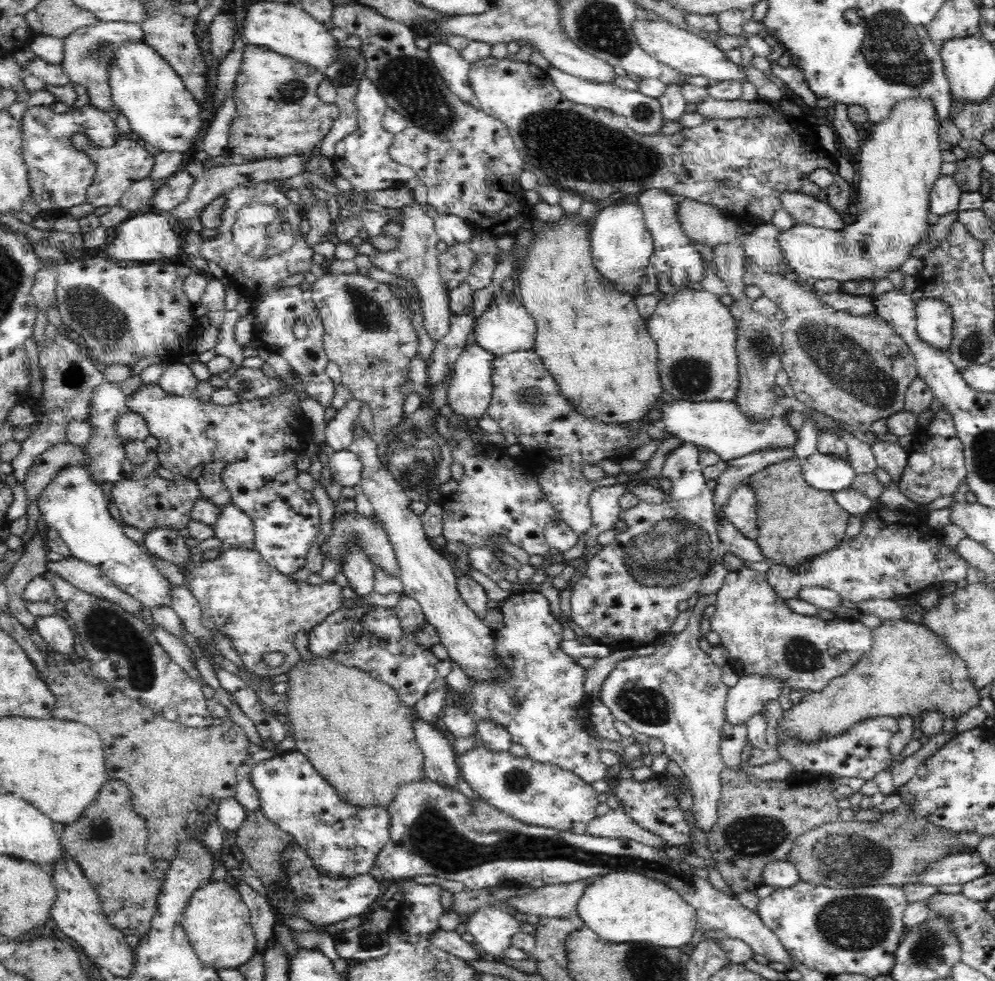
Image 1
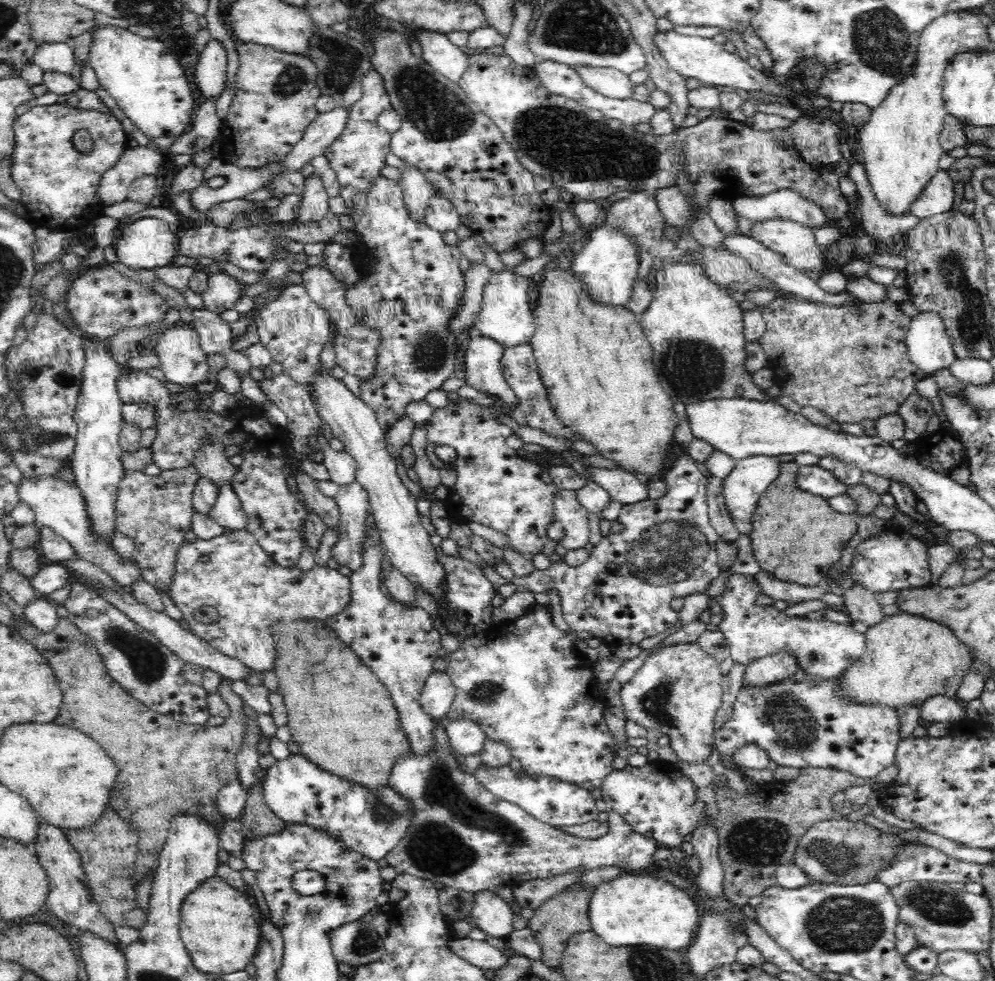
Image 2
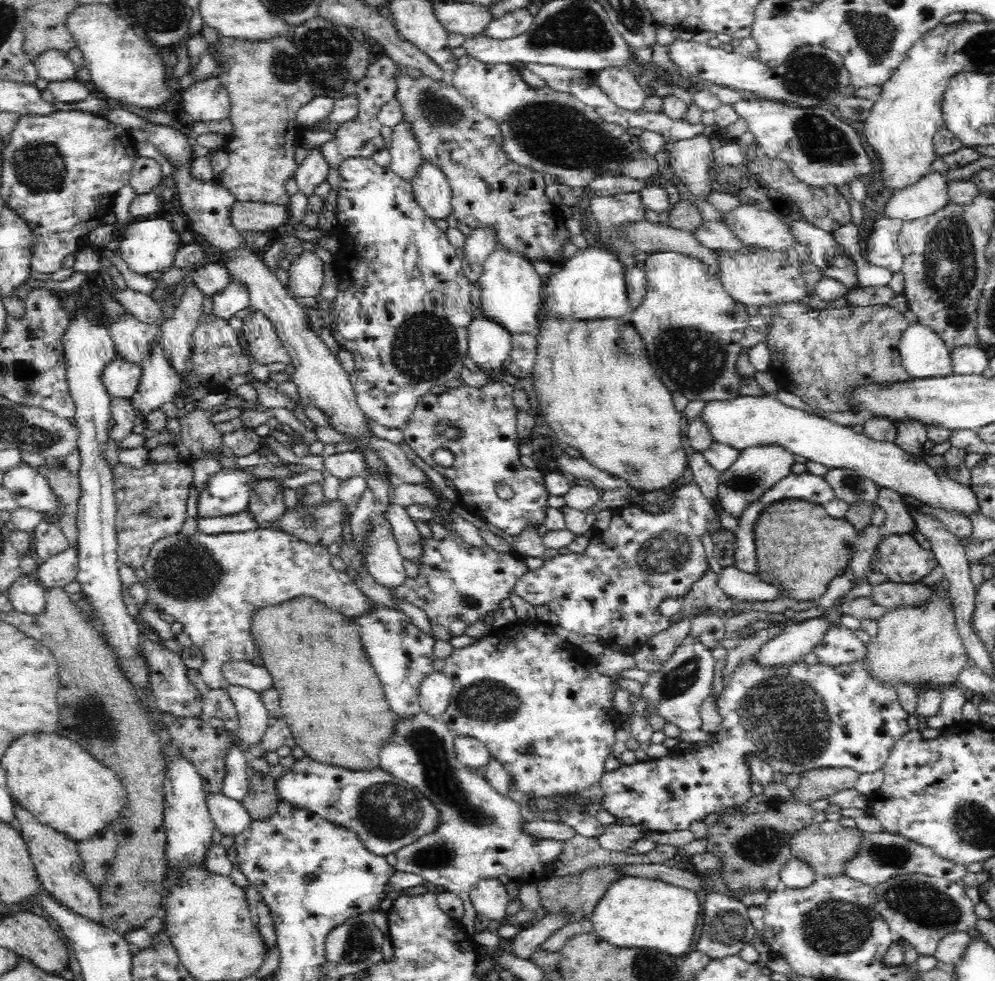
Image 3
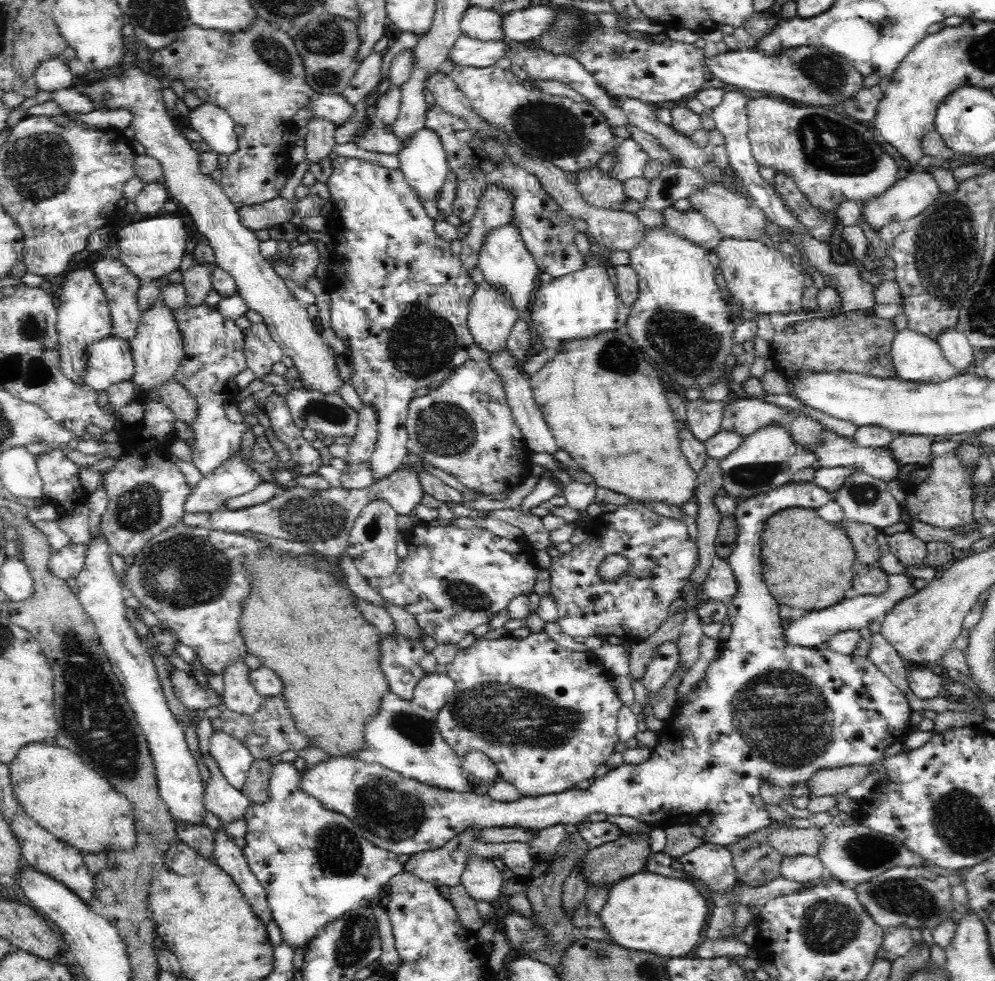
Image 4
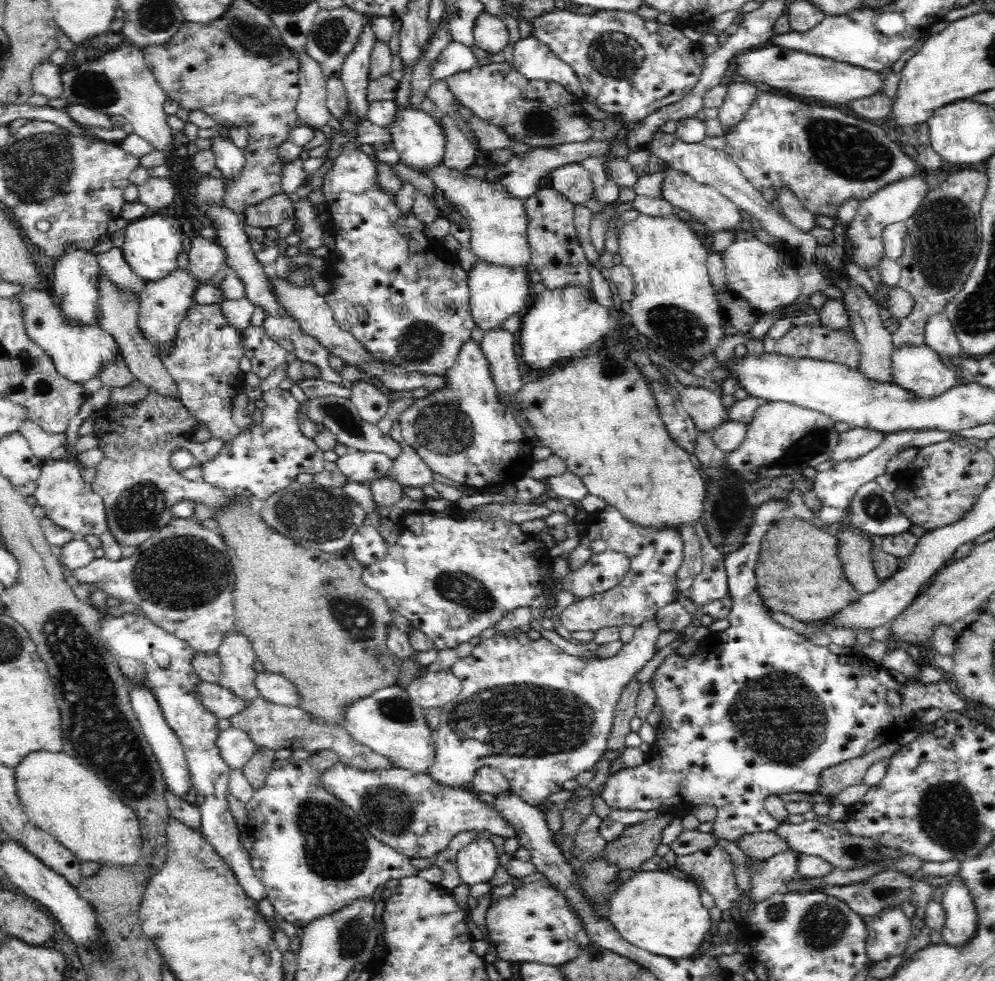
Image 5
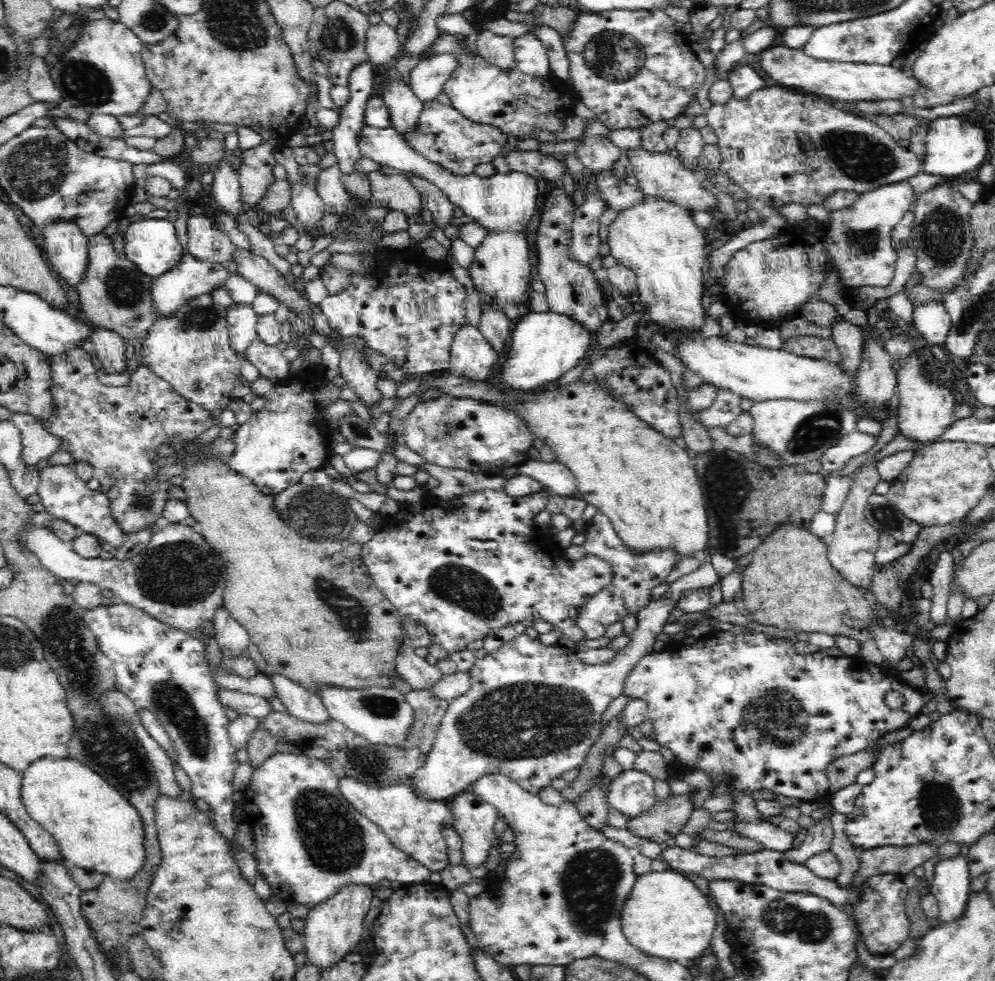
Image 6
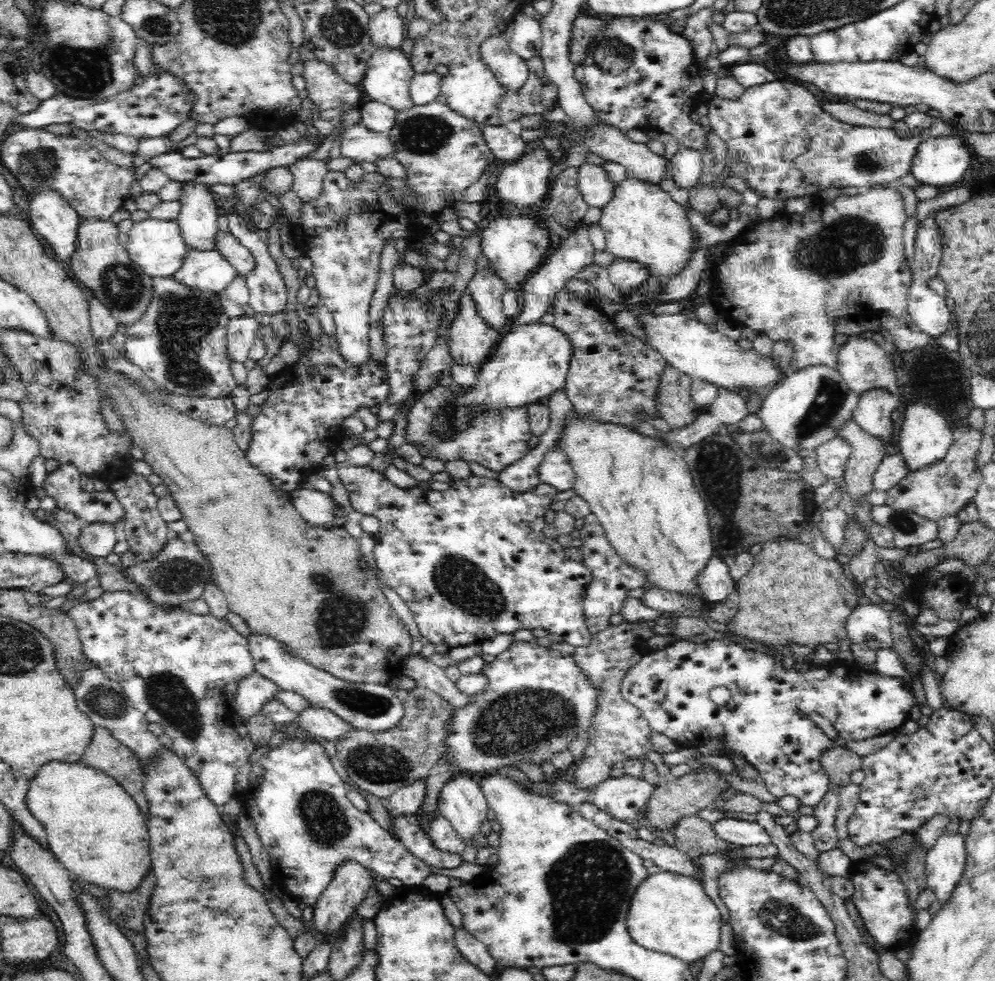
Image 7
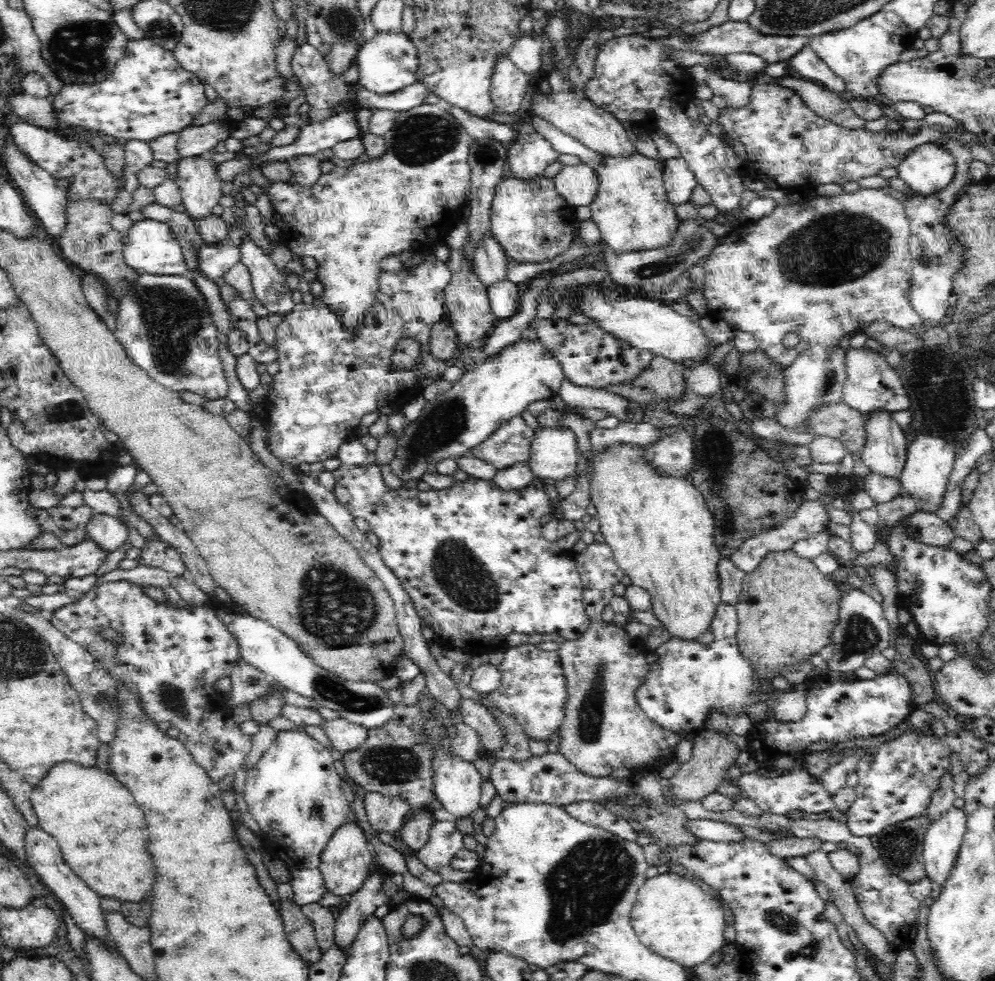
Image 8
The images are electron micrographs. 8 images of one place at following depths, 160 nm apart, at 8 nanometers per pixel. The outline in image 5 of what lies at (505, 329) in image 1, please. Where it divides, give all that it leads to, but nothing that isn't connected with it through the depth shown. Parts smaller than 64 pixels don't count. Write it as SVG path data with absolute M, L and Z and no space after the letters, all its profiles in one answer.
M443 162L424 169L422 173L433 180L435 186L440 188L445 194L446 200L450 201L458 212L463 217L468 219L468 224L471 228L471 242L469 248L474 255L480 260L485 260L490 264L497 264L502 266L527 267L531 262L531 250L527 239L527 224L528 217L525 207L525 201L522 198L512 195L507 190L503 183L496 181L496 179L476 179L474 177L467 177L464 171L448 169Z

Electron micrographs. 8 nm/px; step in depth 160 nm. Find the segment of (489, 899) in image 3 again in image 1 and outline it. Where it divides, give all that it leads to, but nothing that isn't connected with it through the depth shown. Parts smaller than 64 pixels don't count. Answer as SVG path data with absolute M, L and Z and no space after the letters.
M487 905L469 915L467 932L474 937L474 944L480 948L480 953L484 954L484 959L500 961L505 956L504 951L513 946L512 938L520 931L520 924L521 922L516 920L514 915L510 915L507 910Z

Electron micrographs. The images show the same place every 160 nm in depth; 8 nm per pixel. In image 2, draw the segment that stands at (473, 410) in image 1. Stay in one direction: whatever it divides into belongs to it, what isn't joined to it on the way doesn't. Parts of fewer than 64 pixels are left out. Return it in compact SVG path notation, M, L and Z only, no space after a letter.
M473 333L463 347L464 359L460 368L465 372L468 386L498 398L502 405L512 406L517 400L502 374L501 358L504 349L495 340Z

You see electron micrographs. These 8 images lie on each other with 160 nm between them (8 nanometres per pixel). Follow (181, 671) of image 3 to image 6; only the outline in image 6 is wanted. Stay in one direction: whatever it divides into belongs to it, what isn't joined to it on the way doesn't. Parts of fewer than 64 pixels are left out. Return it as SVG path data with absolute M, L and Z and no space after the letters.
M220 688L218 695L220 704L224 708L235 710L239 715L248 714L261 719L270 716L274 712L268 701L261 696L226 688Z

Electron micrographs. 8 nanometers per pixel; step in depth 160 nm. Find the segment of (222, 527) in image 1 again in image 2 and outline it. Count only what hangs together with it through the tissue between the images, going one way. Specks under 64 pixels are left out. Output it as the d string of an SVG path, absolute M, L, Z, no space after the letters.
M231 483L219 488L216 503L208 516L226 531L242 531L247 528L246 513Z

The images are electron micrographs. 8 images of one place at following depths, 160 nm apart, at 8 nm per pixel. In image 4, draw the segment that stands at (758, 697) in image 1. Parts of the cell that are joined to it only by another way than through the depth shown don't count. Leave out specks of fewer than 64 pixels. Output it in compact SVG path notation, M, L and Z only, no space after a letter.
M904 574L888 575L889 590L881 596L850 595L840 603L824 610L800 613L794 618L787 628L786 639L790 643L798 643L800 646L816 647L838 632L845 630L859 630L866 627L871 620L882 621L883 616L890 612L902 600L910 597L914 591L912 582L914 577Z

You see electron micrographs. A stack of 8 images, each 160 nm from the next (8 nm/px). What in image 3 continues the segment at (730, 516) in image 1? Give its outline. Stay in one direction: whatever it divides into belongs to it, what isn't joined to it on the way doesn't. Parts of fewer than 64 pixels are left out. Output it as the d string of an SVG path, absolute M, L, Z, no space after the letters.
M758 443L739 451L733 466L720 476L719 503L722 511L728 512L735 519L741 512L755 502L762 494L772 489L780 480L792 474L792 466L796 464L794 455L778 443Z

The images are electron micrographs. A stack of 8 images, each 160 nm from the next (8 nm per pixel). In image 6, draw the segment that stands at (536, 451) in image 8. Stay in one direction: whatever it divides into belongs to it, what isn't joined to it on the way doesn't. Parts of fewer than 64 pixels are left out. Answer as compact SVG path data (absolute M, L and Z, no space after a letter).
M529 458L528 462L518 467L518 475L534 478L534 481L537 481L550 494L570 498L577 492L576 477L556 459L553 459L553 462L544 462L544 460Z

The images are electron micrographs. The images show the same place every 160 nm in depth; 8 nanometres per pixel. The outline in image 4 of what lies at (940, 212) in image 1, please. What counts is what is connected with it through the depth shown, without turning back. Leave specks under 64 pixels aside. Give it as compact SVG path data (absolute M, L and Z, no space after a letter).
M911 170L906 177L889 186L888 190L885 190L881 195L866 202L862 210L863 216L865 221L877 231L889 222L904 222L905 220L914 218L914 216L922 212L927 206L930 206L941 194L942 192L939 189L936 179L930 173L926 170L922 172Z

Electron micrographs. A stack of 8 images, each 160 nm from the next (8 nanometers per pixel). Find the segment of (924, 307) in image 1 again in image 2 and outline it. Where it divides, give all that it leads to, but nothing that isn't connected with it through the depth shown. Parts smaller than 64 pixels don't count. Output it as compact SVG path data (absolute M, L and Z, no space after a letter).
M934 311L911 318L905 344L910 361L926 375L949 368L957 359L944 321Z

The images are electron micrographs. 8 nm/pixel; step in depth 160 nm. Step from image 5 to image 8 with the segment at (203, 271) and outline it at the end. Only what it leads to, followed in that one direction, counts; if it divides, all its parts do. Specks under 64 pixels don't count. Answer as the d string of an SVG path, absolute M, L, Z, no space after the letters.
M201 156L177 160L175 181L180 187L185 213L193 221L212 215L212 208L224 192L223 183L217 177L216 165Z

